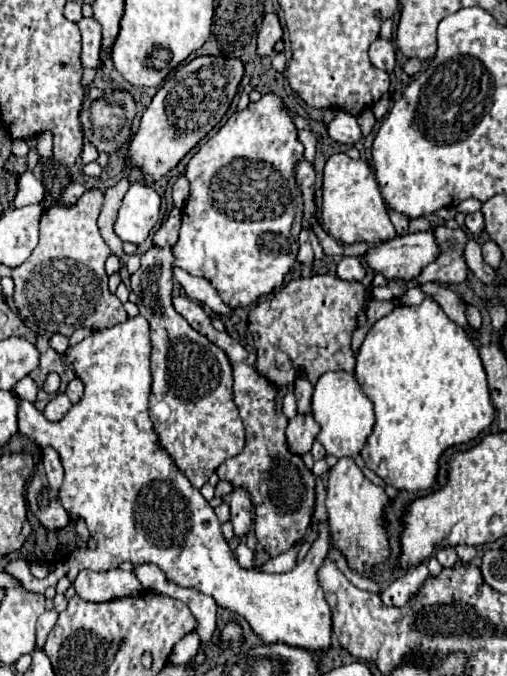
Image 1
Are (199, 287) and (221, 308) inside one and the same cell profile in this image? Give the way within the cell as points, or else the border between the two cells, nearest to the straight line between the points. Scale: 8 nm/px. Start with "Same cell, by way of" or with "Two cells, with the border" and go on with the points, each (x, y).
Same cell, by way of (210, 296)

